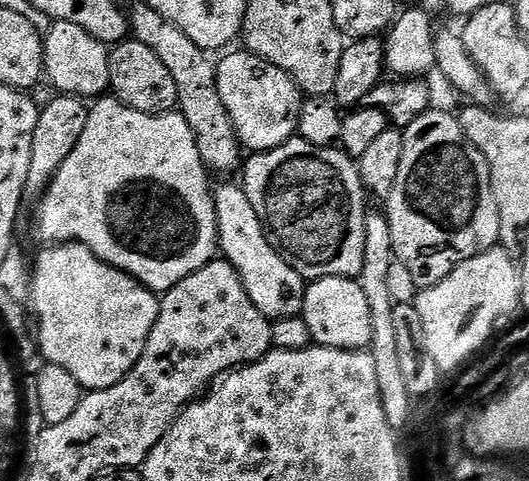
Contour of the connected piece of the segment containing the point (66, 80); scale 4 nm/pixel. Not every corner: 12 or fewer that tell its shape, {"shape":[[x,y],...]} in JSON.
{"shape":[[52,21],[44,77],[57,94],[99,99],[110,52],[74,23]]}

